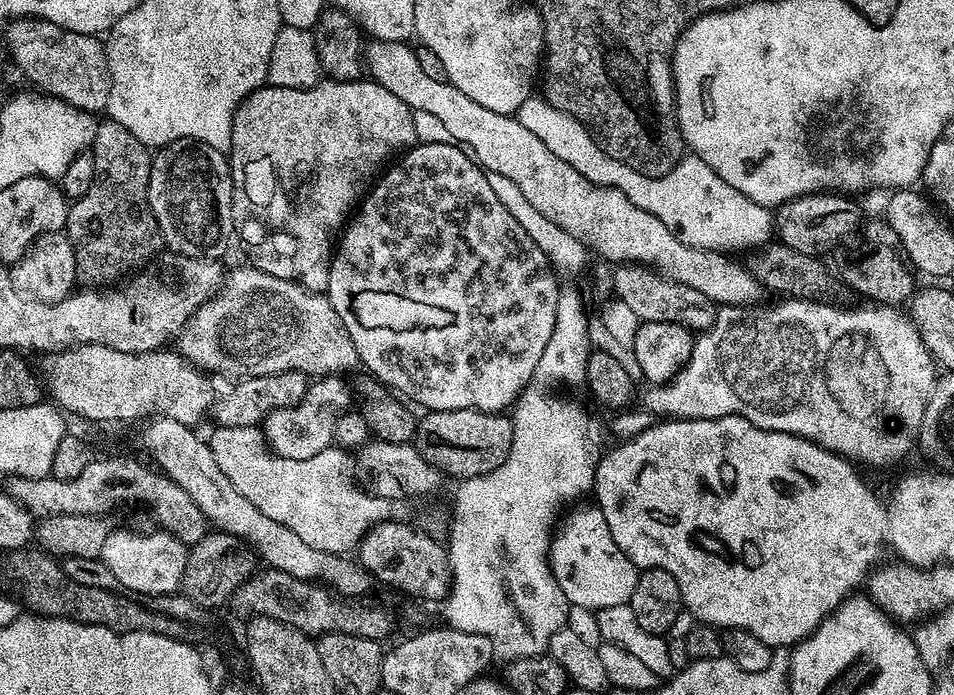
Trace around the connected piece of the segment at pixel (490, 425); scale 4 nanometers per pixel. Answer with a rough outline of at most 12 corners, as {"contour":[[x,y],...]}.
{"contour":[[425,411],[421,454],[447,477],[490,474],[514,442],[511,415]]}

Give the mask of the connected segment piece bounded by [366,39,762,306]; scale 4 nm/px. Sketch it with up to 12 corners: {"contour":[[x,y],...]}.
{"contour":[[373,39],[366,72],[485,173],[612,264],[645,264],[716,306],[761,284],[592,183],[515,115],[494,114]]}

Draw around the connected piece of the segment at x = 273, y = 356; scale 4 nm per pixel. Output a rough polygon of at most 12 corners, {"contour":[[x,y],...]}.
{"contour":[[251,266],[178,351],[232,378],[360,364],[327,295]]}

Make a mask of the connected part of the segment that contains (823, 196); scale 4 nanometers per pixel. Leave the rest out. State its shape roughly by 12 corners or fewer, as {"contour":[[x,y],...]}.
{"contour":[[814,192],[774,212],[779,243],[820,256],[862,224],[844,196]]}

